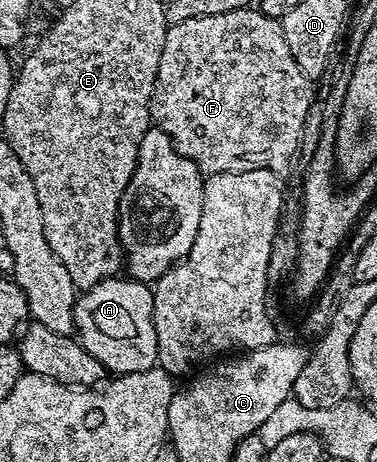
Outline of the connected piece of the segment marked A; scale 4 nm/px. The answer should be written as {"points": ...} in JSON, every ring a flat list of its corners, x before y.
{"points":[[112,277,110,279,102,279,97,285,86,288,75,301,75,328,77,330,77,338,79,342,83,344,83,348,93,357,97,357,97,361,101,361,103,367,108,372,115,371,111,373,114,373,116,376,137,373,138,371,149,371,158,364,159,341,157,339,157,329,155,328,155,296,152,288,146,283,139,282,138,279,132,279,130,277]]}

